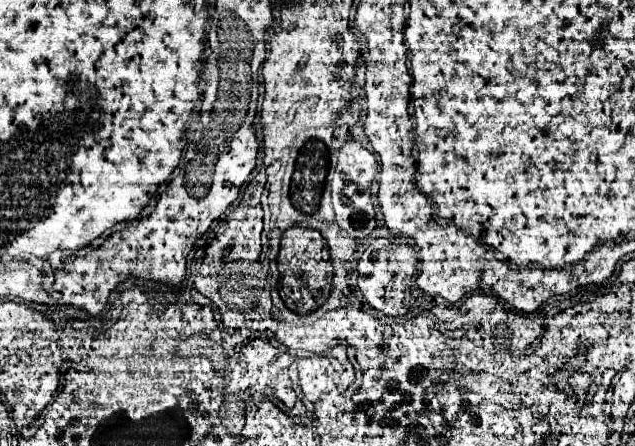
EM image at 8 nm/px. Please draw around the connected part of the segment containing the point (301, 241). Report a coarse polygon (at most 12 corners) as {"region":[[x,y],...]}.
{"region":[[289,228],[277,264],[297,314],[327,302],[333,266],[319,232]]}

